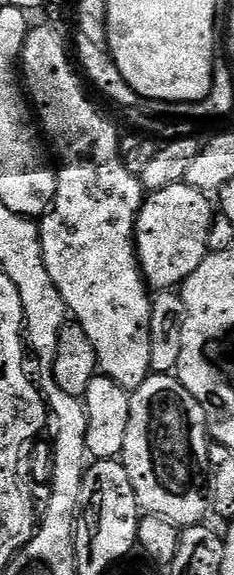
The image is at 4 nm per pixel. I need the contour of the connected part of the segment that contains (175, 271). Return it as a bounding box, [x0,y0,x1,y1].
[133,181,215,291]

